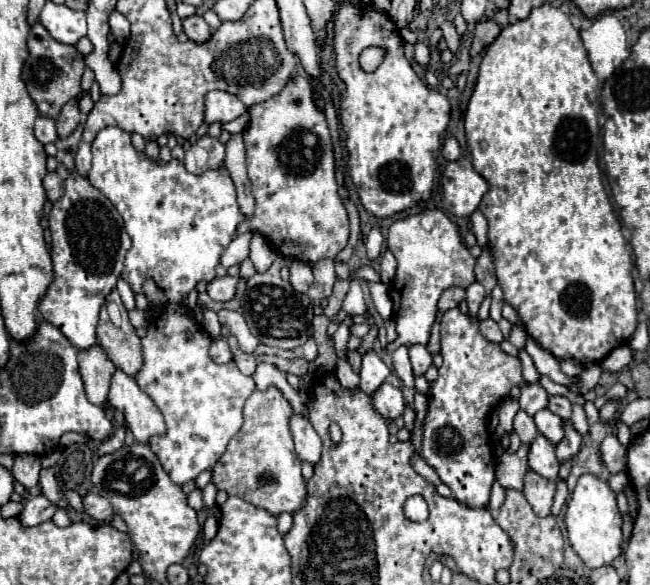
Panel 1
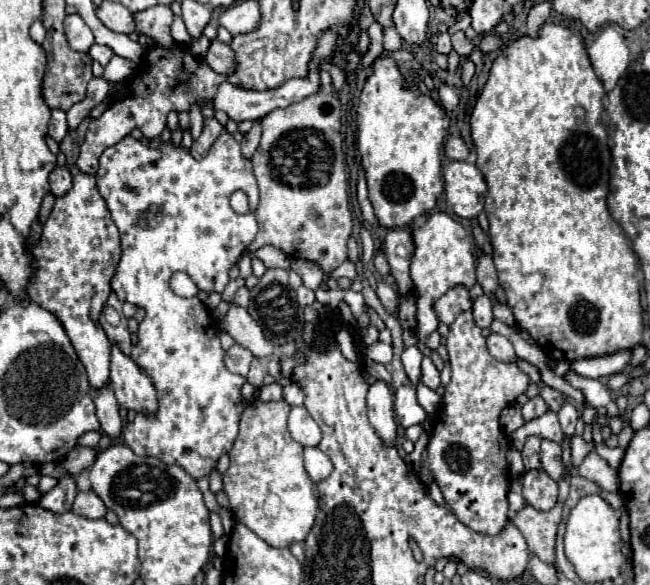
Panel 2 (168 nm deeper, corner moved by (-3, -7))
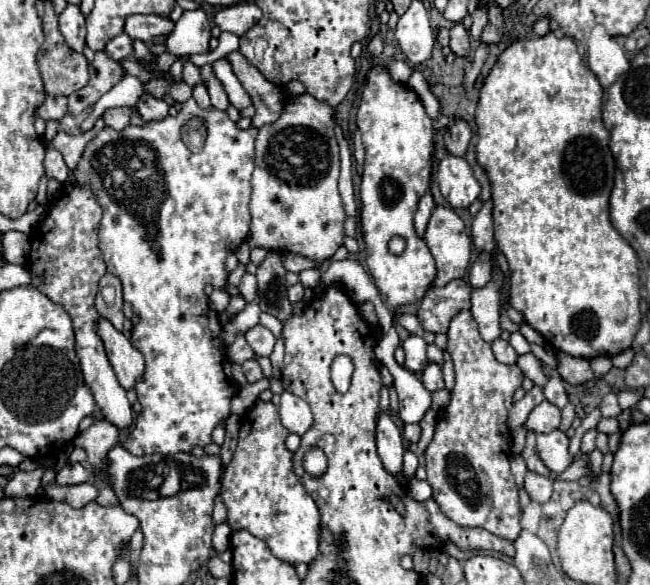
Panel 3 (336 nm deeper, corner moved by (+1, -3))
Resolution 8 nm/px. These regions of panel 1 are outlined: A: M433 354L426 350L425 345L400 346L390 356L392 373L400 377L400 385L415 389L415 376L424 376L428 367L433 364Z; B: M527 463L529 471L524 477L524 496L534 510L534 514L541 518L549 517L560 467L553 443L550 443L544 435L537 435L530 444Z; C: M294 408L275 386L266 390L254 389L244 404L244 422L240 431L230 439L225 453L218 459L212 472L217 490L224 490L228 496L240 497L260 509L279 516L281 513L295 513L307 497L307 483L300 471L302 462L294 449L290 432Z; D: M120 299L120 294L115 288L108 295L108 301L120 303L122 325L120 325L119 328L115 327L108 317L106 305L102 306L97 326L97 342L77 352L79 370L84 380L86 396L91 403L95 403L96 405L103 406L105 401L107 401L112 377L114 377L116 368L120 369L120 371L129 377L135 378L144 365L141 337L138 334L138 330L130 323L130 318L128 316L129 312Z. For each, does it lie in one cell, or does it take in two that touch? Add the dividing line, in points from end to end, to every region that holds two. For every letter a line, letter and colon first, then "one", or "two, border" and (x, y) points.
A: two, border (407, 347), (409, 363), (414, 376)
B: two, border (529, 470), (531, 469), (537, 474), (555, 482)
C: one
D: two, border (97, 342), (106, 354), (116, 367)

